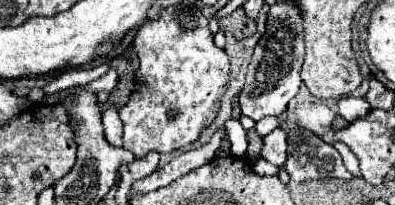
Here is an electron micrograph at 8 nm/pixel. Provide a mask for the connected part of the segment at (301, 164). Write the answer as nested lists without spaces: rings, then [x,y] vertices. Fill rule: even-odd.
[[[295,130],[287,142],[289,150],[285,170],[289,172],[293,182],[303,184],[323,178],[353,178],[343,166],[339,152],[313,132]]]

